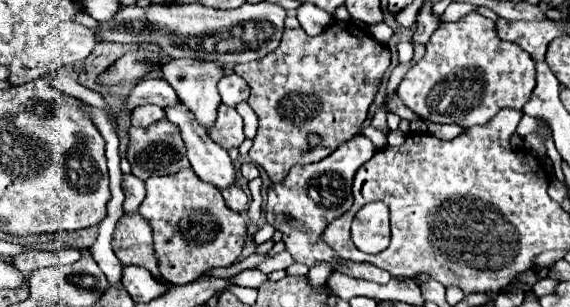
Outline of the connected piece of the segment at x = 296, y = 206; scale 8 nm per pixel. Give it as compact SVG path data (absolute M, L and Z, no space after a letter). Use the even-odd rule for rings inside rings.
M356 135L350 141L344 141L338 145L338 149L328 155L326 159L318 163L308 163L308 165L294 165L290 173L278 181L270 183L266 193L266 221L282 233L282 241L286 245L286 251L292 255L296 263L304 263L306 267L314 267L318 261L326 261L332 271L350 275L354 279L366 279L374 283L388 283L392 275L388 271L376 269L372 263L356 263L338 257L338 253L328 247L328 243L322 239L322 233L328 223L344 215L352 207L352 179L354 173L368 161L372 159L376 147L370 139L364 135Z

